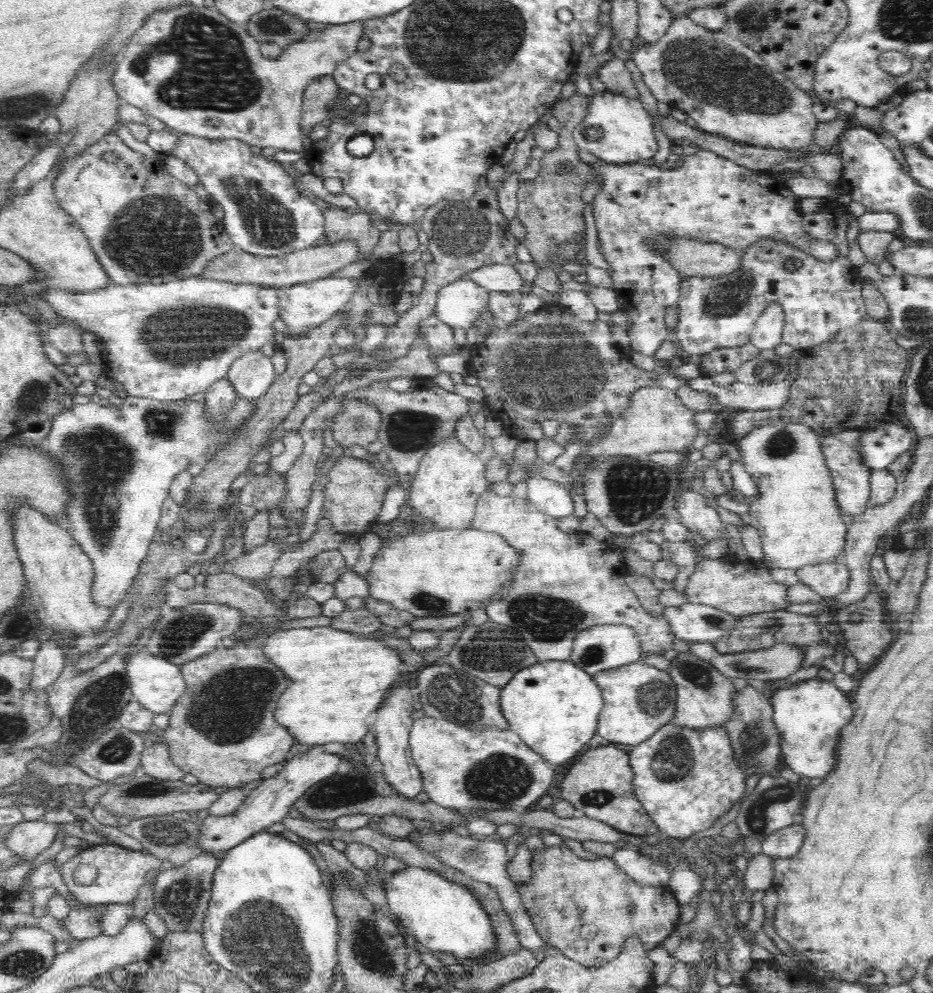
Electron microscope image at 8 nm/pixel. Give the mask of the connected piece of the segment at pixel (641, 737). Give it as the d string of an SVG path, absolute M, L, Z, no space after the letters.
M640 660L598 672L593 679L602 689L602 712L598 716L597 735L620 744L640 744L654 736L662 726L673 722L676 712L676 685L668 672Z

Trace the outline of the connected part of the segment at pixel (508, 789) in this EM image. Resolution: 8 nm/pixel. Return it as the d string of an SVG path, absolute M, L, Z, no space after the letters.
M425 715L413 722L409 732L411 755L422 773L422 790L429 796L429 800L438 807L458 810L462 817L466 817L466 828L470 836L483 838L497 832L498 824L490 820L483 820L475 813L495 812L495 810L514 810L520 814L536 807L540 798L548 792L554 782L556 768L547 762L535 750L532 750L515 732L486 728L486 730L470 730L460 723L447 721Z

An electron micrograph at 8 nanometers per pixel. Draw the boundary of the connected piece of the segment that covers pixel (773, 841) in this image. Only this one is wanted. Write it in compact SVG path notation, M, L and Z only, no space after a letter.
M794 824L781 828L762 842L762 853L773 858L794 857L802 849L805 840L805 828Z

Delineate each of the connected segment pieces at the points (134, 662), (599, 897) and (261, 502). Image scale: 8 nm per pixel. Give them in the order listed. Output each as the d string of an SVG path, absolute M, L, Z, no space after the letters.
M134 650L132 654L126 656L126 659L128 659L126 672L130 681L132 697L154 714L170 714L172 706L185 690L180 667L161 656L154 656L146 650Z
M561 845L552 848L545 847L543 850L540 850L540 852L532 851L530 867L532 868L532 878L530 878L530 882L528 882L528 884L526 882L524 882L524 884L522 882L515 882L515 884L518 894L522 899L523 907L527 910L534 928L546 945L558 949L558 951L566 956L566 958L574 960L574 962L584 965L585 967L599 967L602 966L602 964L615 960L619 954L622 953L623 947L630 936L635 936L642 940L642 945L644 945L644 949L646 949L647 952L650 952L657 947L661 947L663 940L666 940L680 923L680 904L668 887L644 886L634 881L628 874L625 874L618 867L618 864L616 864L610 857L598 857L596 860L587 860L576 856L570 848Z
M269 468L268 472L252 475L248 483L239 490L239 502L256 510L272 512L285 496L286 476Z

